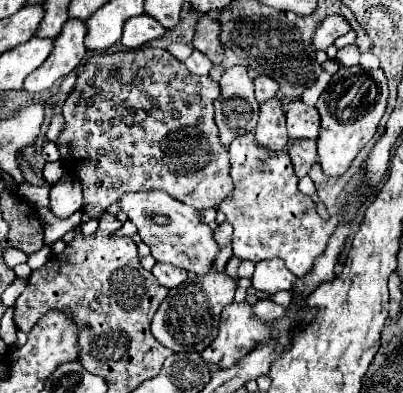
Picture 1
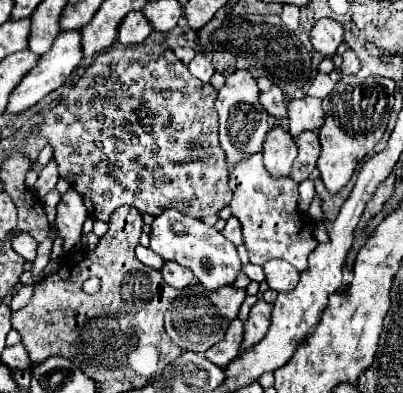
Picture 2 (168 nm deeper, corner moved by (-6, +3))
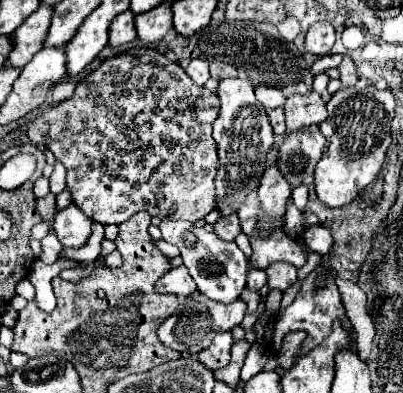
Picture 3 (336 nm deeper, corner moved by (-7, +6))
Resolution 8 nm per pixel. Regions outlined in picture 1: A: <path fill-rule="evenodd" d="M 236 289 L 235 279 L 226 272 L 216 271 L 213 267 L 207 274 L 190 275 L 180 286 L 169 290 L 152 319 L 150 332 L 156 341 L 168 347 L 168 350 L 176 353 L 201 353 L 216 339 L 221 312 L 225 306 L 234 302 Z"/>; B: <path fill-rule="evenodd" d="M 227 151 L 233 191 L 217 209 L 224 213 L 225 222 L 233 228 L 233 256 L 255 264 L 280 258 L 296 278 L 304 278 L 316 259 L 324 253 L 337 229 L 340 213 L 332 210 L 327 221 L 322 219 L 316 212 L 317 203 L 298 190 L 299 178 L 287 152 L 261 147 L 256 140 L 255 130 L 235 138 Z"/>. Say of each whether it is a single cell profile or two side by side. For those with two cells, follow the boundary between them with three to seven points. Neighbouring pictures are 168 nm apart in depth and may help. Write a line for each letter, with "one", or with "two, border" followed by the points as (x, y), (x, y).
A: one
B: one

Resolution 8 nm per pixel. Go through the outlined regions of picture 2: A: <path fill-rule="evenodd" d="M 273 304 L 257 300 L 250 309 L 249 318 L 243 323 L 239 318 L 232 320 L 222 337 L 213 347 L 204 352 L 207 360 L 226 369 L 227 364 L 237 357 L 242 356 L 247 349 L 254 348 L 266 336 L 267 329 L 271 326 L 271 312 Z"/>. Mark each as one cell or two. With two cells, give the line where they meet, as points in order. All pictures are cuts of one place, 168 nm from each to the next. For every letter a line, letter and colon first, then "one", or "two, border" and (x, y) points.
A: two, border (244, 323), (243, 336), (239, 344), (237, 356)

